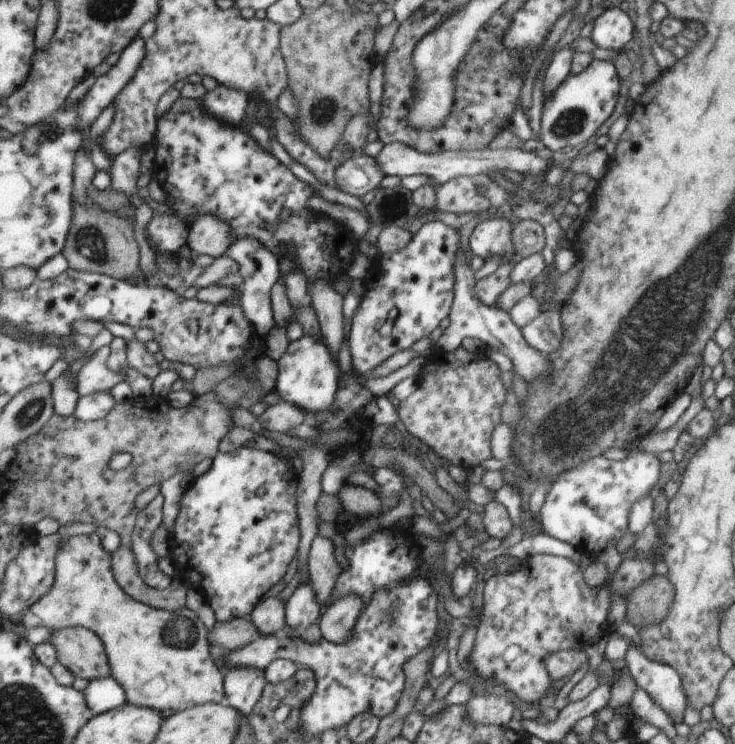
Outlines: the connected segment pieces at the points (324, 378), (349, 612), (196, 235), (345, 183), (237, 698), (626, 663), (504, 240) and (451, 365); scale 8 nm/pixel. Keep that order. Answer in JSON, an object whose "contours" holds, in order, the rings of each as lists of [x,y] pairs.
{"contours":[[[[304,334],[300,340],[290,342],[286,354],[278,360],[278,366],[275,392],[281,396],[281,400],[293,402],[307,414],[314,415],[334,404],[340,385],[339,363],[336,362],[336,355],[332,358],[332,352],[320,337]]],[[[356,593],[330,601],[318,623],[322,637],[333,643],[344,643],[352,636],[352,629],[357,623],[363,608],[363,598]]],[[[200,213],[190,227],[188,247],[197,254],[220,256],[234,242],[232,228],[218,220],[214,214]]],[[[362,154],[336,167],[336,188],[346,194],[366,199],[379,188],[385,176],[374,157]]],[[[237,666],[228,670],[224,682],[228,699],[226,704],[236,707],[244,716],[248,716],[260,700],[267,680],[265,669]]],[[[633,641],[625,654],[622,667],[625,673],[632,676],[635,686],[642,687],[655,704],[658,704],[665,712],[669,713],[674,723],[683,723],[687,698],[680,672],[667,664],[648,660],[645,655],[640,654]]],[[[488,215],[480,222],[472,233],[470,243],[471,256],[476,255],[480,258],[488,258],[492,254],[502,254],[506,252],[507,263],[515,256],[512,248],[512,237],[509,220],[504,218],[490,218]]],[[[440,350],[423,365],[417,379],[416,390],[399,404],[400,421],[406,430],[452,466],[472,471],[491,458],[491,436],[501,423],[500,410],[506,402],[498,365],[481,355],[468,364],[450,362]]]]}

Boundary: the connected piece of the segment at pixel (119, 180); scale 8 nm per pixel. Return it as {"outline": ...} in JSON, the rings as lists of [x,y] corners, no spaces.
{"outline":[[[141,146],[127,148],[123,153],[116,155],[112,166],[113,189],[131,196],[138,191],[136,186],[137,174],[140,170],[139,150]]]}

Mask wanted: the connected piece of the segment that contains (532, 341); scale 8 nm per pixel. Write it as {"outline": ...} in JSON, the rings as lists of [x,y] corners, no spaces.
{"outline":[[[544,311],[522,329],[524,340],[545,355],[556,352],[563,344],[563,324],[560,313]]]}

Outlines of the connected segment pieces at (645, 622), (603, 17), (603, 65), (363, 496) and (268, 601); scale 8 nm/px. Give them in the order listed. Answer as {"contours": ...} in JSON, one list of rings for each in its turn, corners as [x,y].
{"contours":[[[[655,574],[634,588],[627,598],[628,622],[643,629],[650,625],[659,625],[670,612],[674,602],[674,587],[671,581]]],[[[625,7],[607,8],[594,23],[590,38],[598,47],[624,50],[628,43],[632,43],[634,17]]],[[[594,59],[581,73],[570,74],[543,100],[540,143],[557,155],[566,146],[580,146],[586,142],[614,112],[618,104],[620,78],[612,61]]],[[[352,484],[344,486],[343,492],[337,495],[342,500],[344,510],[358,518],[379,517],[383,504],[379,496],[365,487],[356,487]]],[[[277,596],[264,599],[252,611],[253,622],[262,635],[274,635],[285,625],[285,602]]]]}

